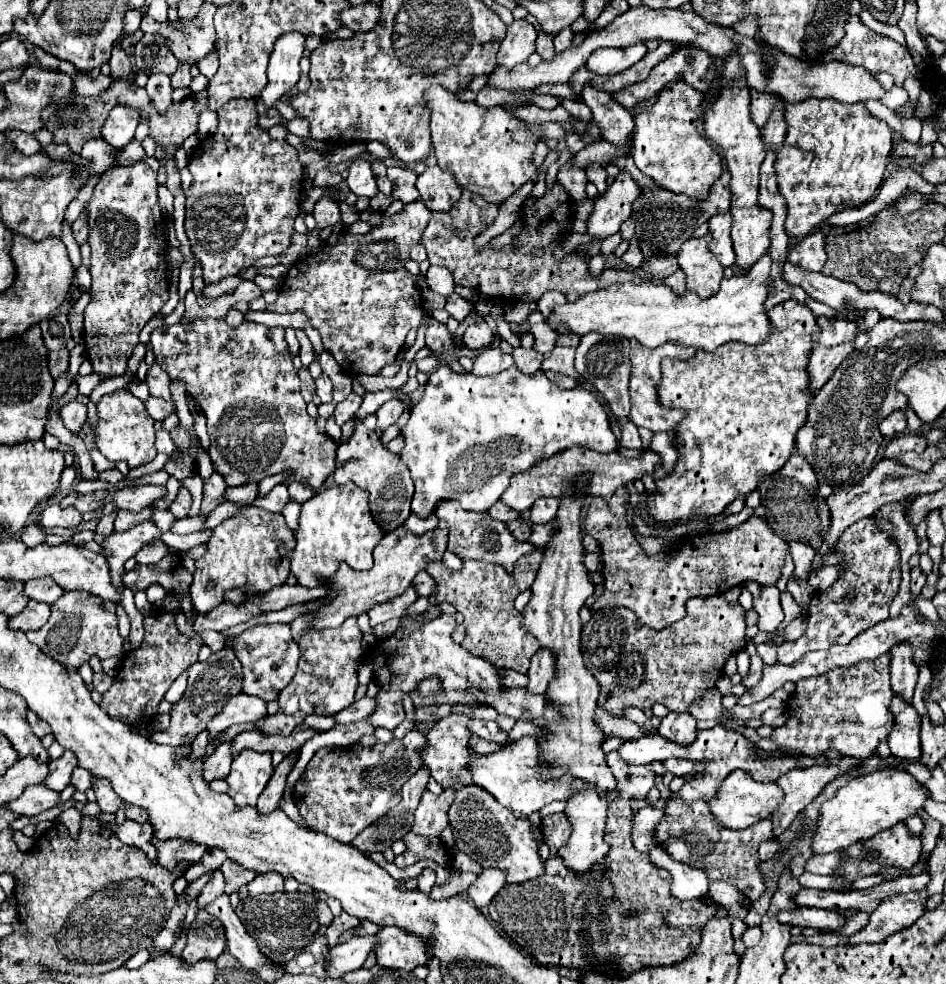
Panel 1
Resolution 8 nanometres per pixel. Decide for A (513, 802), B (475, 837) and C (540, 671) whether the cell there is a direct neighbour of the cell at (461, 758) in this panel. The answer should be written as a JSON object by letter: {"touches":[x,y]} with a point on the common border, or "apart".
{"A":{"touches":[470,770]},"B":{"touches":[463,787]},"C":"apart"}

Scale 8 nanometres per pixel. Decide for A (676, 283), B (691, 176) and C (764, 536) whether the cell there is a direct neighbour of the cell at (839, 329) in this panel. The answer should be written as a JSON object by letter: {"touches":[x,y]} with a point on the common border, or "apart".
{"A":"apart","B":"apart","C":"apart"}

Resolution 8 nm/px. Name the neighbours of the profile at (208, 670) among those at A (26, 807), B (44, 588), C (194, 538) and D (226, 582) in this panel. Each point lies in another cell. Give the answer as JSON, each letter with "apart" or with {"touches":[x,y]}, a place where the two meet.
{"A":"apart","B":"apart","C":"apart","D":"apart"}

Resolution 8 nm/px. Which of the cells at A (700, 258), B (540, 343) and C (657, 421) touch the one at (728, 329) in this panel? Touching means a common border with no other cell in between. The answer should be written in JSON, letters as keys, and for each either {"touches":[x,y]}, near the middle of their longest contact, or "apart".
{"A":{"touches":[708,296]},"B":{"touches":[549,326]},"C":{"touches":[663,343]}}

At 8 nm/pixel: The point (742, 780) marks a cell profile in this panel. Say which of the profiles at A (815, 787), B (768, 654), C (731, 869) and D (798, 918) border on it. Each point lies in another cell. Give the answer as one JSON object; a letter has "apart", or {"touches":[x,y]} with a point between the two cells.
{"A":{"touches":[781,801]},"B":"apart","C":{"touches":[727,826]},"D":"apart"}

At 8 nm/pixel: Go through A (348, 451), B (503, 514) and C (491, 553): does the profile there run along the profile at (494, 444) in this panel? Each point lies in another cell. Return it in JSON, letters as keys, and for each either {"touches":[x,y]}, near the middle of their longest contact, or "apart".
{"A":{"touches":[410,477]},"B":{"touches":[491,506]},"C":{"touches":[460,505]}}

